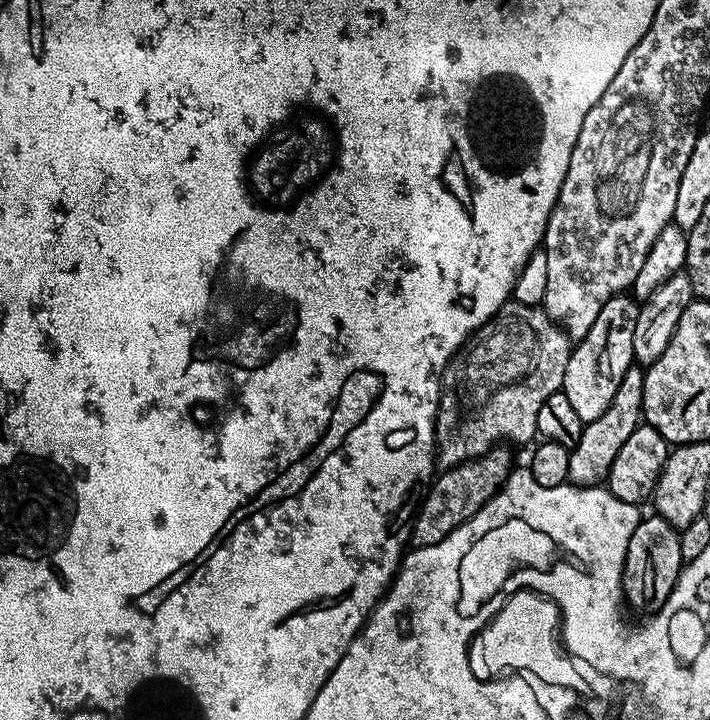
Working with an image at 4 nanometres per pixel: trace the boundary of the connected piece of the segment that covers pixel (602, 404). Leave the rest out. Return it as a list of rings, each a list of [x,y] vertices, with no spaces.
[[[621,294],[611,296],[598,310],[598,318],[594,318],[594,326],[586,330],[581,340],[575,341],[570,358],[566,362],[566,374],[564,375],[564,386],[562,391],[566,398],[570,398],[570,406],[577,412],[578,418],[584,423],[594,421],[601,414],[606,414],[606,406],[614,402],[614,394],[618,391],[618,382],[626,374],[628,368],[633,367],[634,357],[634,322],[638,322],[640,304],[631,295]]]

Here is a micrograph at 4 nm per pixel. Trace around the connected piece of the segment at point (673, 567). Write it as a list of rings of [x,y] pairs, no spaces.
[[[655,514],[645,515],[638,523],[626,550],[624,563],[624,599],[627,607],[655,610],[674,590],[680,569],[686,561],[680,549],[680,533],[670,522]]]

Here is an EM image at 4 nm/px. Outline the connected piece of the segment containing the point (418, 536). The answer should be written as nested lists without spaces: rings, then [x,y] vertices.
[[[493,446],[473,460],[443,469],[427,485],[426,491],[423,493],[424,501],[422,496],[410,524],[412,548],[434,546],[434,542],[442,542],[442,538],[446,538],[455,528],[465,524],[490,497],[499,492],[504,481],[508,479],[509,472],[514,468],[512,456],[504,448],[507,447]]]

